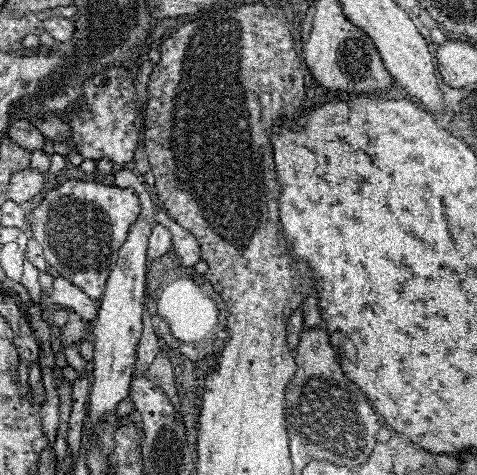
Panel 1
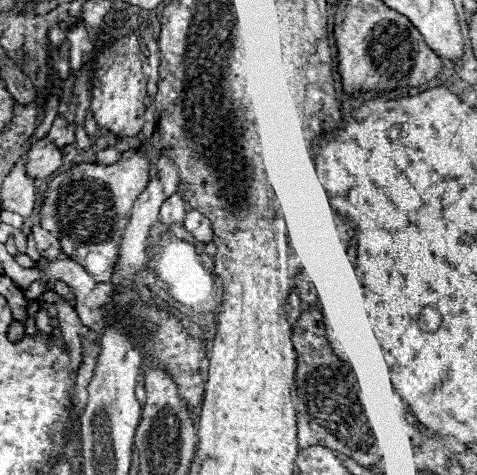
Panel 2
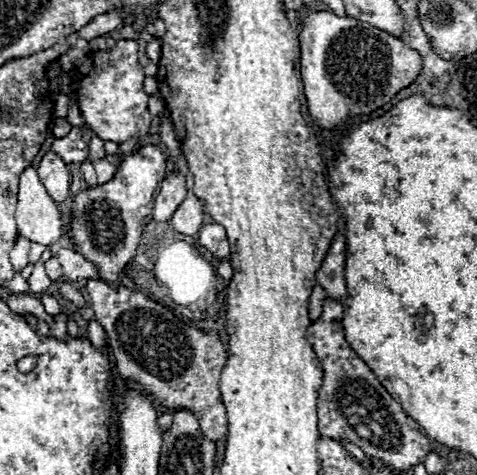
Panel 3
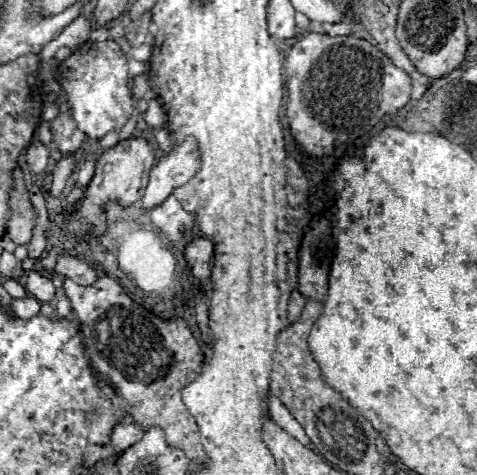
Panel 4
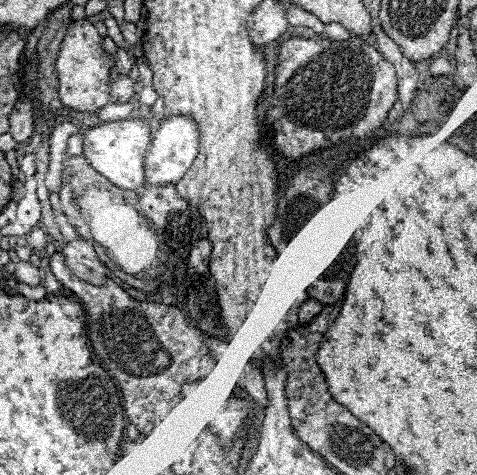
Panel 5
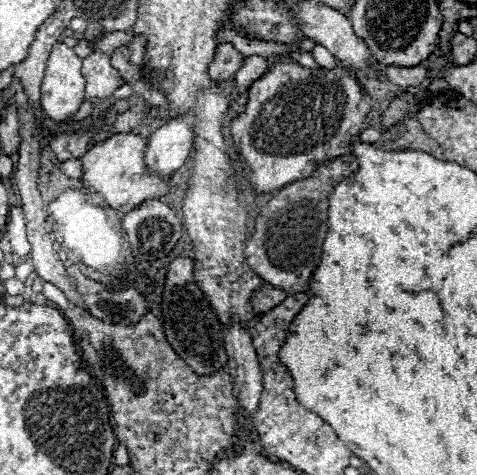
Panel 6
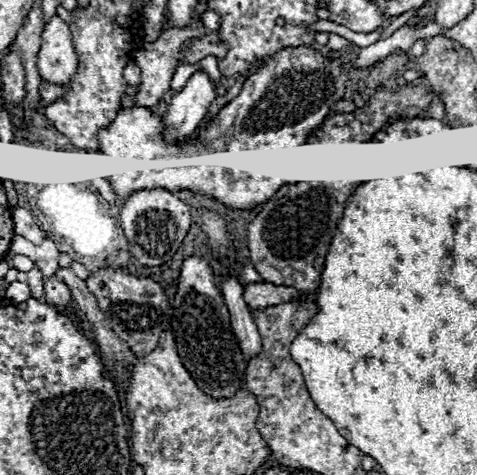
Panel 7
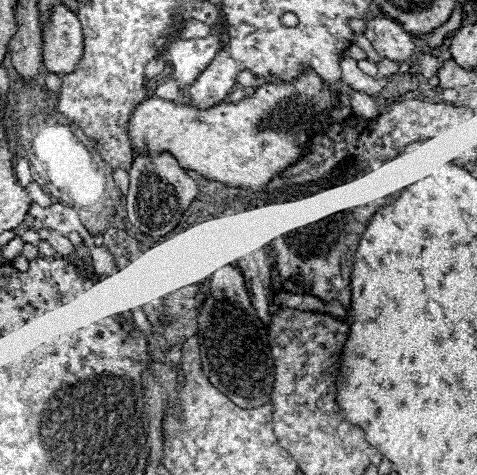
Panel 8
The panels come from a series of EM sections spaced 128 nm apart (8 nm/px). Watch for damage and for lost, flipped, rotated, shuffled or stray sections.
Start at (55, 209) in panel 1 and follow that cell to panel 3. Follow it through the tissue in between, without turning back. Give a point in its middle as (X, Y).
(130, 197)

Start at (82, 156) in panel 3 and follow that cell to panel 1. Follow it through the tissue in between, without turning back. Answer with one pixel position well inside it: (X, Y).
(41, 162)

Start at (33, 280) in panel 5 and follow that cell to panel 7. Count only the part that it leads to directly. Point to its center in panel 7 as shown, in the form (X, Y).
(19, 292)

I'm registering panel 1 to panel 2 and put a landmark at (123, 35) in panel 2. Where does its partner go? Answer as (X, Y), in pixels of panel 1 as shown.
(106, 55)

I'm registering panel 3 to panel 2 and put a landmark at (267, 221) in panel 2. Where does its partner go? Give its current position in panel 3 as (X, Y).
(286, 225)

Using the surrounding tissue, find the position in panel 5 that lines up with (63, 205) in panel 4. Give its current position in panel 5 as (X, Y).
(44, 185)

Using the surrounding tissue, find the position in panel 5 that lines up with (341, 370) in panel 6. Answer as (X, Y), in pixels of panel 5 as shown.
(376, 373)

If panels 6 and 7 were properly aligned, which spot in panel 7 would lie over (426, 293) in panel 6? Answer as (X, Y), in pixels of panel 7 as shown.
(435, 283)

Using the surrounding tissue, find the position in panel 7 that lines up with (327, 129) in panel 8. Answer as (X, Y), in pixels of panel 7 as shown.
(310, 115)

